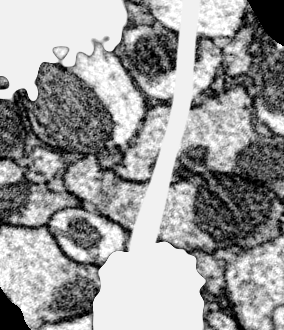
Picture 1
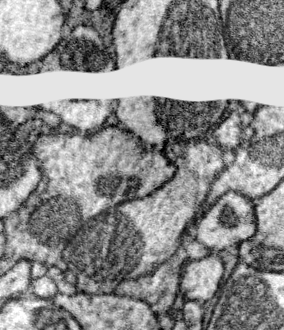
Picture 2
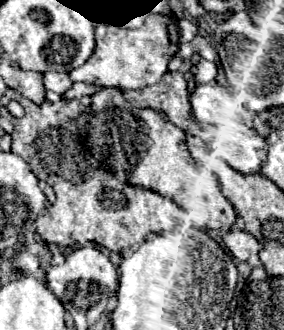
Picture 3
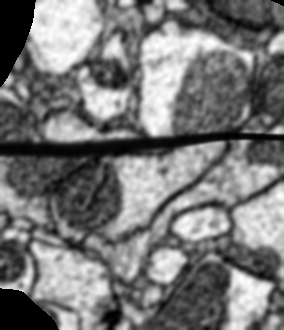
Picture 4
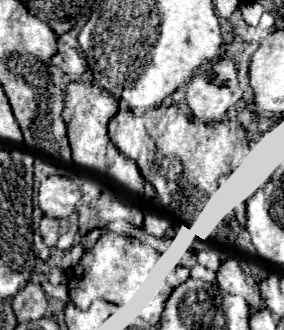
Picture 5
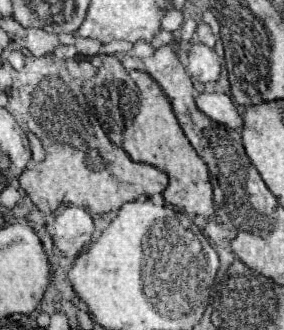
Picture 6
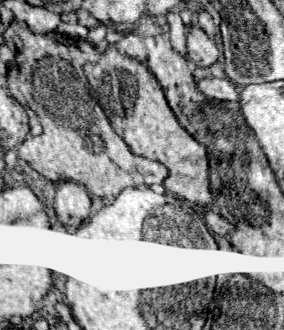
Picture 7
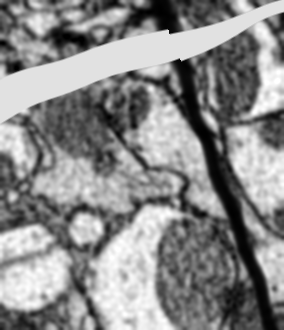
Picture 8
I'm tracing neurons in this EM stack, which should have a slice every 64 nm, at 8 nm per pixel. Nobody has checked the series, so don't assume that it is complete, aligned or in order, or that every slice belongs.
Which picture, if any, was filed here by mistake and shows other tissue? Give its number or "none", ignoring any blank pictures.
none

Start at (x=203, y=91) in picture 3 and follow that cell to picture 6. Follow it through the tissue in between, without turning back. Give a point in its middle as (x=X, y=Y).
(x=204, y=66)

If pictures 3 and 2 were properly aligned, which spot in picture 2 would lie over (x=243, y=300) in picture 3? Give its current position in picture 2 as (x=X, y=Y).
(x=235, y=38)

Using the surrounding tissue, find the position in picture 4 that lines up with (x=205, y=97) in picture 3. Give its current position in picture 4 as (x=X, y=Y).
(x=161, y=269)

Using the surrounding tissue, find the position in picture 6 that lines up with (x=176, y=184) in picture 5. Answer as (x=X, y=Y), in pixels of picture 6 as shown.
(x=89, y=145)

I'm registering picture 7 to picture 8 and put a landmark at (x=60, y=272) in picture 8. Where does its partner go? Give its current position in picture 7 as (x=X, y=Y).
(x=46, y=278)

